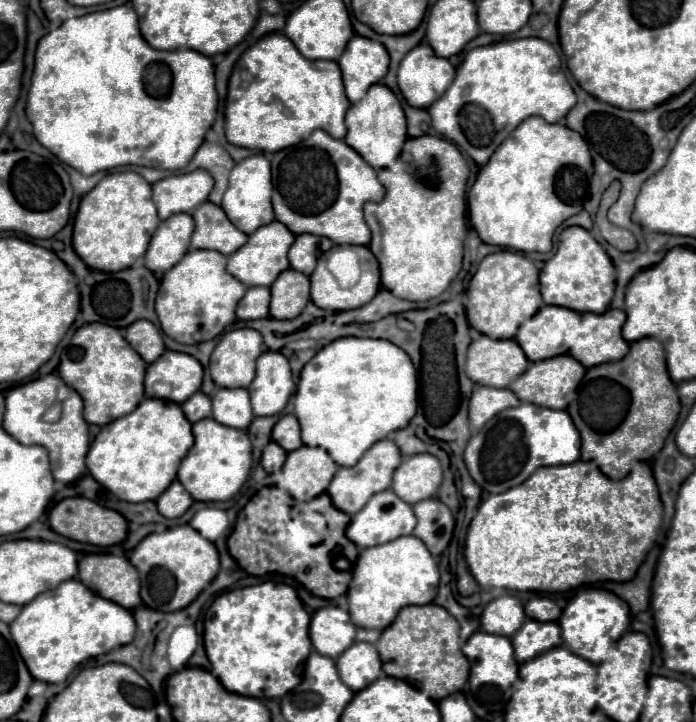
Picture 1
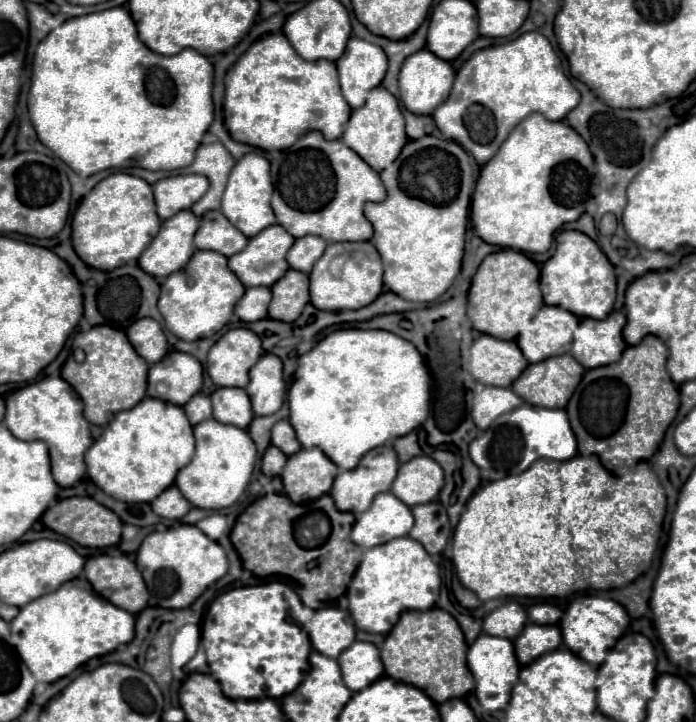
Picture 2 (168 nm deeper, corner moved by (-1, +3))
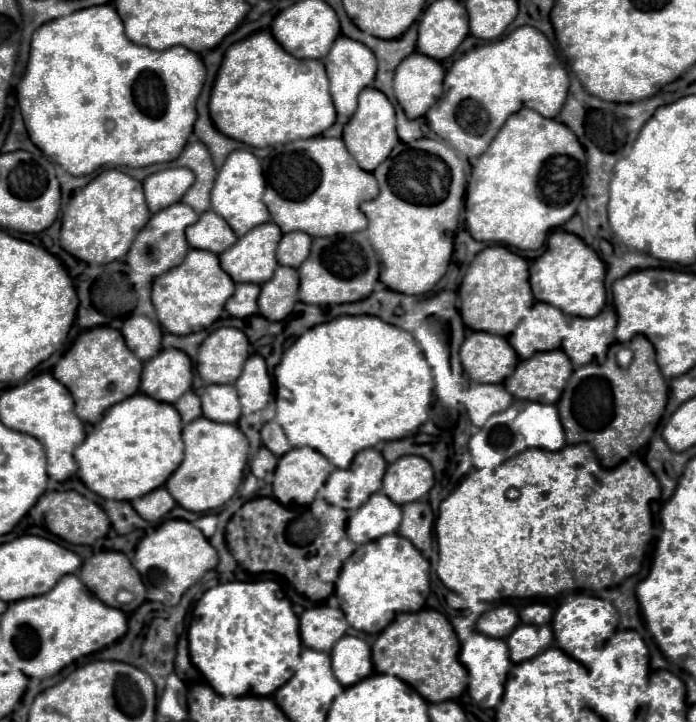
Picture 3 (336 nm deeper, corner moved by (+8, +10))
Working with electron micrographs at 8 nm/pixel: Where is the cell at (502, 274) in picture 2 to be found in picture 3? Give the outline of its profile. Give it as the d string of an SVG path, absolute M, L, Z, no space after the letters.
M487 246L485 250L481 250L475 260L471 262L461 286L459 286L459 300L461 300L461 318L463 322L473 328L473 330L483 330L483 332L491 332L491 334L499 334L499 336L509 336L513 332L515 326L515 318L519 316L519 306L533 306L533 294L531 294L531 286L529 286L529 264L527 260L523 260L521 256L517 256L515 252L511 252L505 246Z

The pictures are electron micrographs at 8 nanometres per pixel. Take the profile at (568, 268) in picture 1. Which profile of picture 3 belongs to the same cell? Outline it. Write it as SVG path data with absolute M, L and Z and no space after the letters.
M553 232L547 242L547 250L531 262L529 284L533 296L541 302L557 306L571 316L591 318L605 306L605 264L593 248L589 248L579 236L571 232Z

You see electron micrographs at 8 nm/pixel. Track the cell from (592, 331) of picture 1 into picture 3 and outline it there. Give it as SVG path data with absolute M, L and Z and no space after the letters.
M603 310L593 318L573 318L563 338L563 350L569 354L573 366L589 362L605 362L609 346L615 342L615 310Z

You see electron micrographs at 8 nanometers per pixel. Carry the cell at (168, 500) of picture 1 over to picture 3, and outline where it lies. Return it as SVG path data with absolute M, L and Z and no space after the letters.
M165 486L157 488L157 490L151 490L149 494L137 498L137 500L131 500L131 506L137 510L137 514L149 522L155 522L159 518L163 518L169 510L173 510L177 502L173 500L173 496L165 490Z

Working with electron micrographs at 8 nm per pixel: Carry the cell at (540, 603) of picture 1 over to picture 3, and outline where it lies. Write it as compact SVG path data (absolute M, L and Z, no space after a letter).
M533 602L529 606L525 606L521 612L521 622L533 622L533 624L547 624L553 618L553 610L547 604L541 602Z

